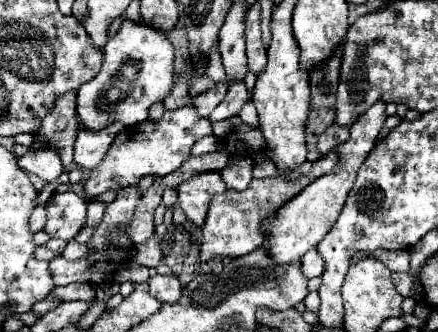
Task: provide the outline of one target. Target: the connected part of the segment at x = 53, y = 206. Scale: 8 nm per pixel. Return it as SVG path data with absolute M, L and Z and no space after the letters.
M74 192L54 194L48 204L48 222L44 230L50 238L72 240L86 224L86 200Z

